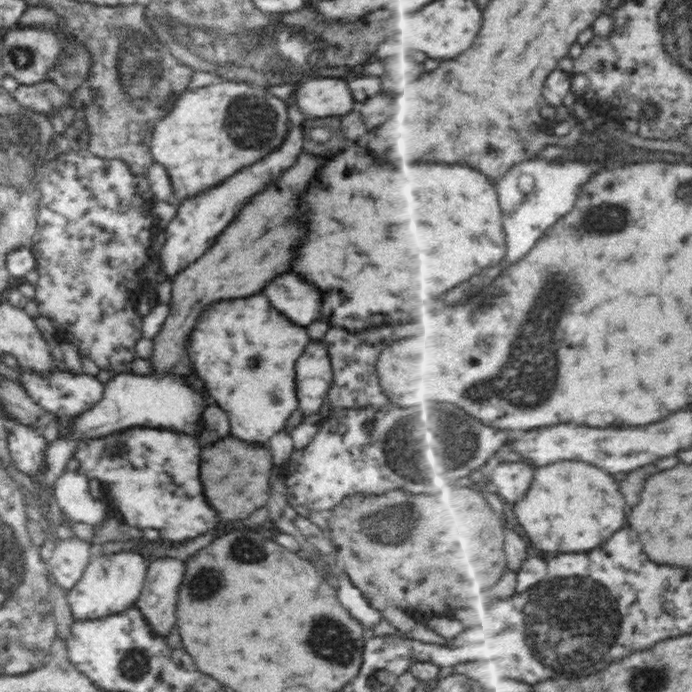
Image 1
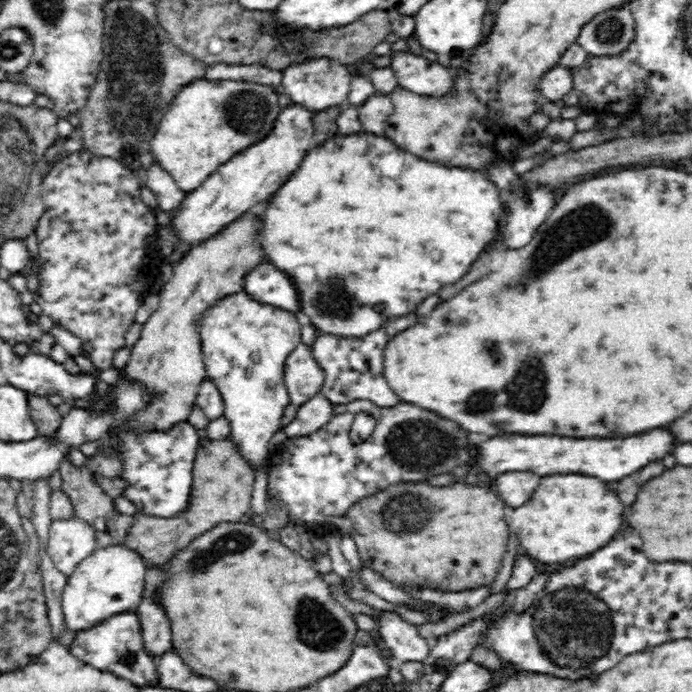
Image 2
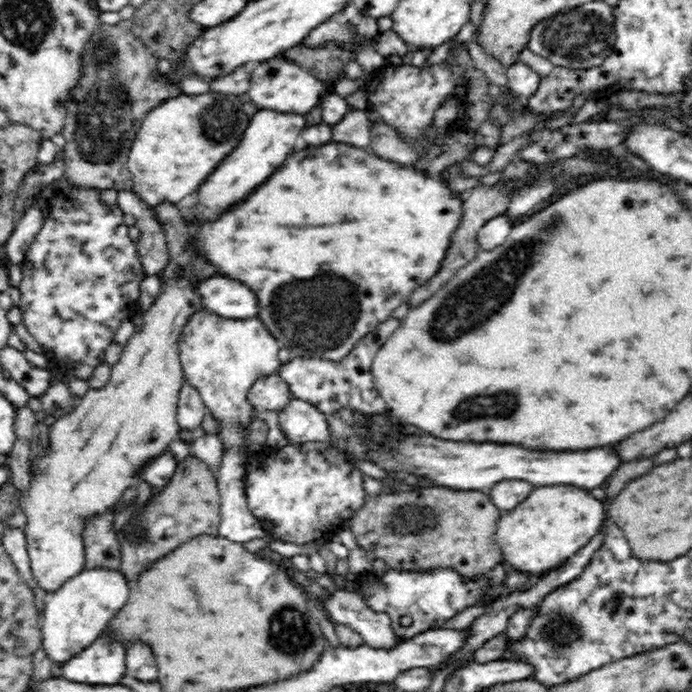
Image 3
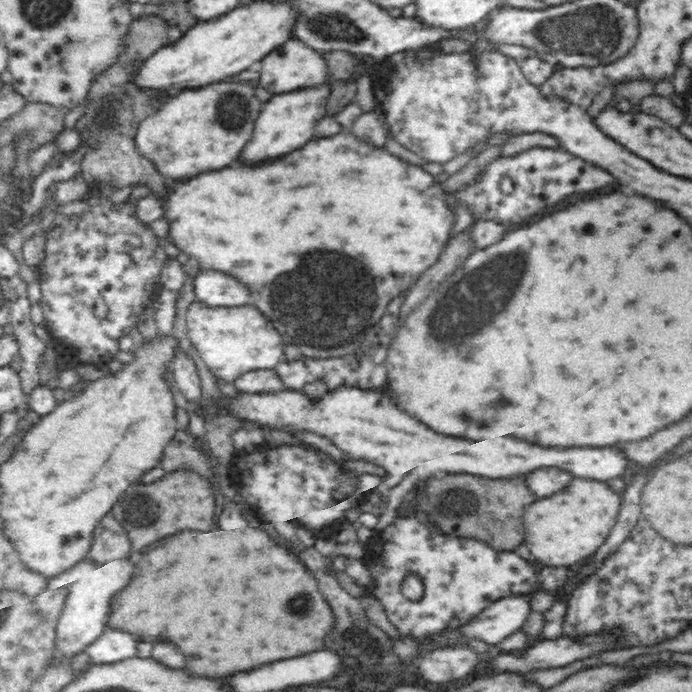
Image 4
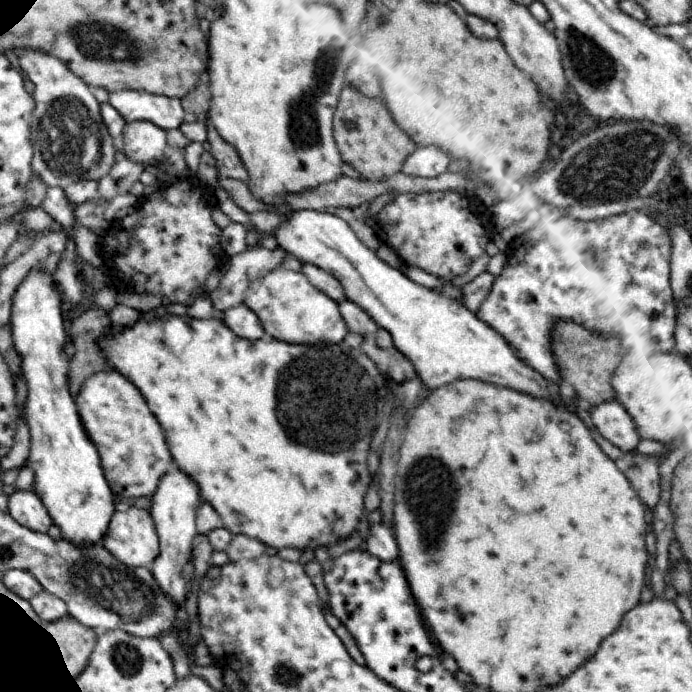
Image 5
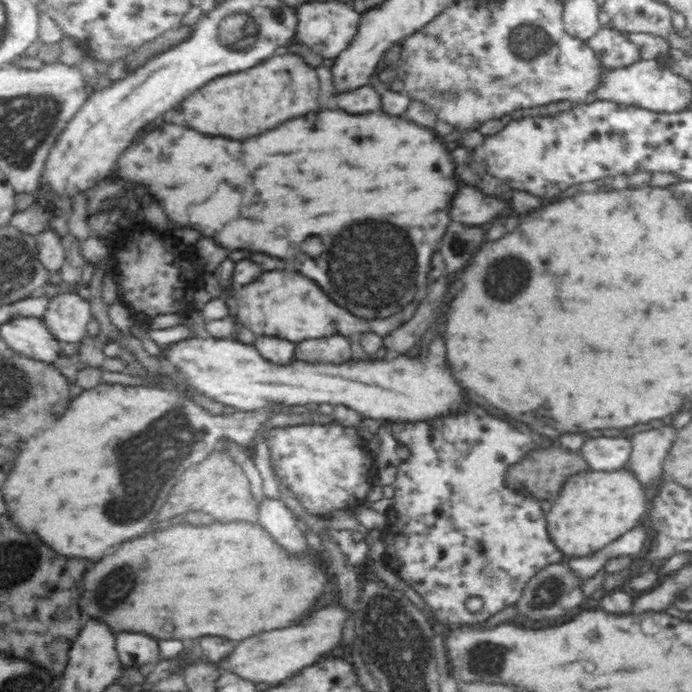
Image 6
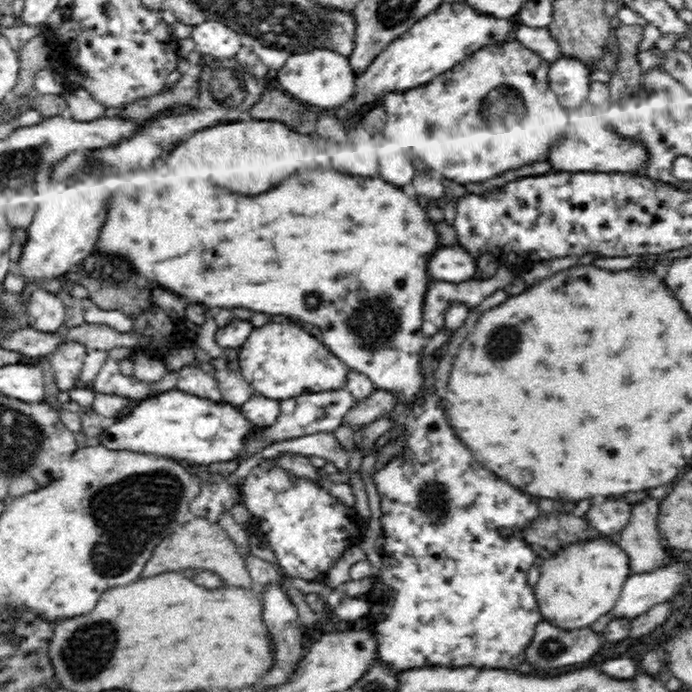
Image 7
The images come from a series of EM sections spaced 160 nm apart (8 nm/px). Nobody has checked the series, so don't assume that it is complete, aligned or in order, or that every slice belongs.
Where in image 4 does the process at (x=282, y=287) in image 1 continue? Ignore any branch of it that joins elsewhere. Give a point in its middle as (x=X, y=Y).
(x=218, y=290)

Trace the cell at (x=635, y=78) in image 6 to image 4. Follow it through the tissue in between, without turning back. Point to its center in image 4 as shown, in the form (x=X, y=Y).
(x=652, y=138)

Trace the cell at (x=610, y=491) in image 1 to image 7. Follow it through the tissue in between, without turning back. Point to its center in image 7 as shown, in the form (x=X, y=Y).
(x=580, y=586)

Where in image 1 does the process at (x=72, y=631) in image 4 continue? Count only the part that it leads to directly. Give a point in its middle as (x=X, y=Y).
(x=111, y=584)

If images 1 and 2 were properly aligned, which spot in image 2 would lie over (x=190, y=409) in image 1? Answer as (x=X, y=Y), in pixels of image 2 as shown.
(x=189, y=403)

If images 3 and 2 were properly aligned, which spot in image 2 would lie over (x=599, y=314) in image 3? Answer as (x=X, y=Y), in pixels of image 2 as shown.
(x=619, y=310)

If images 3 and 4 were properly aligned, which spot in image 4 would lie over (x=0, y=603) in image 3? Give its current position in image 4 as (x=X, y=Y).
(x=0, y=587)

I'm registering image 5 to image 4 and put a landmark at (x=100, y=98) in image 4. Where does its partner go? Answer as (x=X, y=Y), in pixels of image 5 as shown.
(x=28, y=378)

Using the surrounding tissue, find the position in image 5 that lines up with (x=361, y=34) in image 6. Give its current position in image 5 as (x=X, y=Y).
(x=154, y=558)

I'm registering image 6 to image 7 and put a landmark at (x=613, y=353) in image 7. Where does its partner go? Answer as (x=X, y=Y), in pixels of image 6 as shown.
(x=615, y=287)

